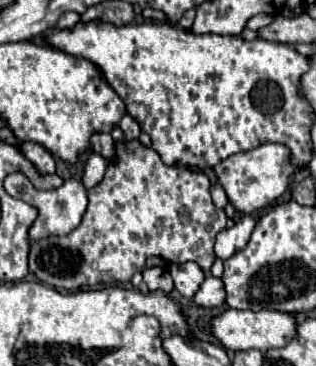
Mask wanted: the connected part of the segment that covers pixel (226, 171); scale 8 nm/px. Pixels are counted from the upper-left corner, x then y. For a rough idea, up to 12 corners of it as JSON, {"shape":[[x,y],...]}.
{"shape":[[266,142],[214,166],[228,200],[252,214],[288,190],[288,146]]}

